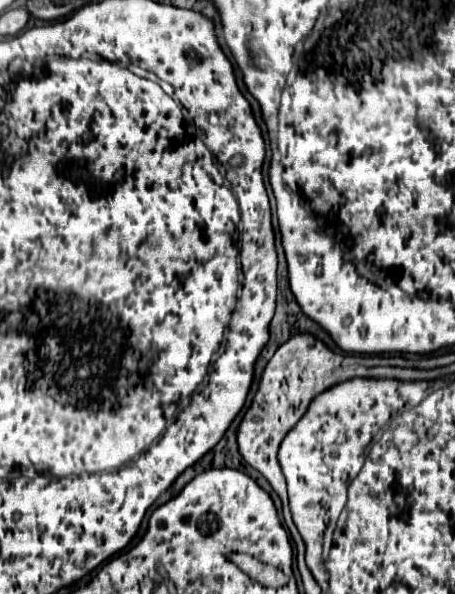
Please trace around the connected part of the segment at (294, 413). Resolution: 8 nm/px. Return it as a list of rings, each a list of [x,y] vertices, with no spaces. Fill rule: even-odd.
[[[310,335],[290,337],[284,345],[278,347],[274,357],[268,361],[260,381],[260,389],[254,395],[252,405],[238,427],[238,447],[242,457],[270,481],[272,489],[278,493],[284,505],[288,501],[286,479],[278,463],[278,447],[282,439],[302,419],[310,401],[316,395],[354,377],[382,379],[382,365],[376,363],[380,363],[380,359],[376,357],[362,357],[362,355],[354,357],[344,353],[332,353],[322,341]]]

